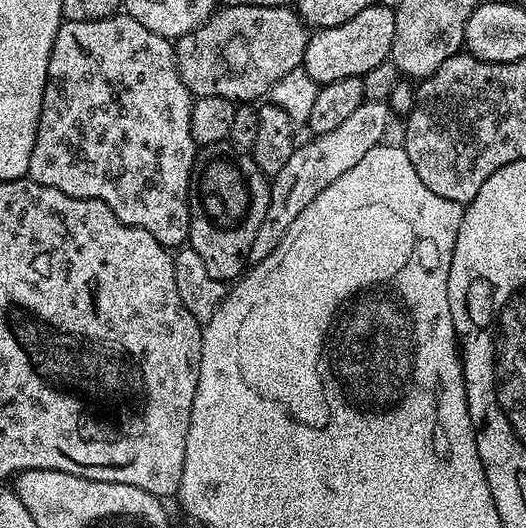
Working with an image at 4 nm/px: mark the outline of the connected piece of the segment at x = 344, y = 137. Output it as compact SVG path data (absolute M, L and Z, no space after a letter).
M364 100L345 122L341 122L328 133L309 139L311 141L308 144L300 143L295 147L285 166L281 166L281 170L277 170L277 174L270 181L269 206L261 221L261 230L257 230L253 246L249 246L247 258L251 264L261 262L277 248L281 238L285 238L289 226L293 226L297 214L301 214L301 210L305 210L305 206L309 206L309 202L313 202L313 198L317 198L317 194L325 190L325 186L337 182L337 178L341 178L345 170L353 170L353 166L357 166L357 162L361 162L361 158L365 158L369 150L384 143L386 136L383 135L386 134L391 120L393 121L393 113L384 101Z

